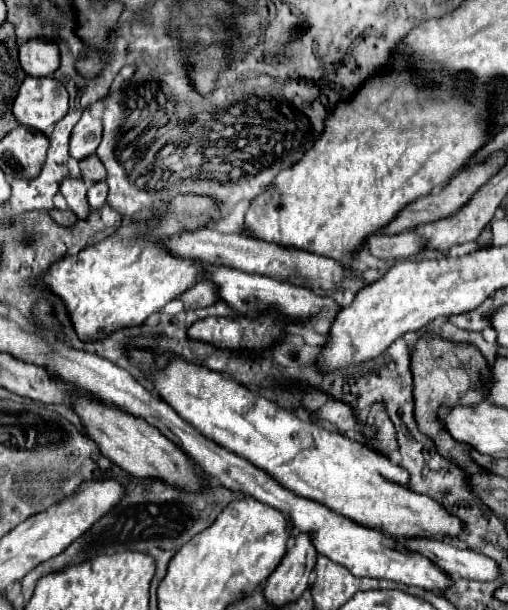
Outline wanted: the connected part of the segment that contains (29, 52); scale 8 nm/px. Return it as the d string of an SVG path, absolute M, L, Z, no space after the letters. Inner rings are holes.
M29 39L19 47L19 63L31 77L51 77L59 65L59 49L49 39Z

